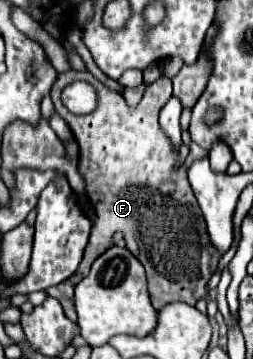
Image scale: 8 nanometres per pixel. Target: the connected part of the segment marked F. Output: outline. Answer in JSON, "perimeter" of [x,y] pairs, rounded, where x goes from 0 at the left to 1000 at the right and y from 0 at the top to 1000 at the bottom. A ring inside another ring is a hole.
{"perimeter":[[[285,192],[229,209],[198,270],[221,315],[277,348],[316,409],[316,482],[340,504],[348,549],[379,582],[379,621],[308,755],[269,783],[198,799],[182,816],[245,844],[269,889],[300,894],[292,799],[348,766],[356,749],[340,744],[364,744],[372,721],[451,682],[451,649],[482,643],[498,688],[577,749],[609,861],[625,866],[688,838],[751,844],[751,772],[838,772],[870,710],[846,688],[830,688],[814,621],[743,510],[735,471],[711,465],[688,476],[704,426],[680,421],[680,404],[625,343],[632,304],[680,270],[680,226],[664,214],[632,214],[577,242],[545,298],[506,298],[474,259],[411,242],[364,203]],[[285,226],[340,226],[379,248],[387,298],[364,315],[285,326],[245,292],[237,259]]]}

